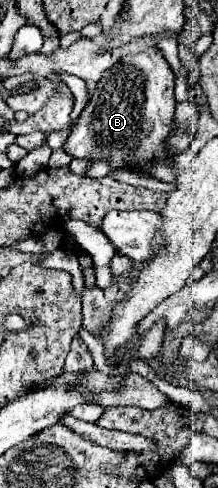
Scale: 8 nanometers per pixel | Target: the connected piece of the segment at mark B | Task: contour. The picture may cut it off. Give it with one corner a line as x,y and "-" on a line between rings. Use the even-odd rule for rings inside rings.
148,48
138,54
128,54
102,74
62,150
70,158
82,160
86,160
86,152
110,156
114,170
140,168
142,160
164,154
174,124
174,106
174,72
162,52
-
96,142
100,146
98,150
94,148

